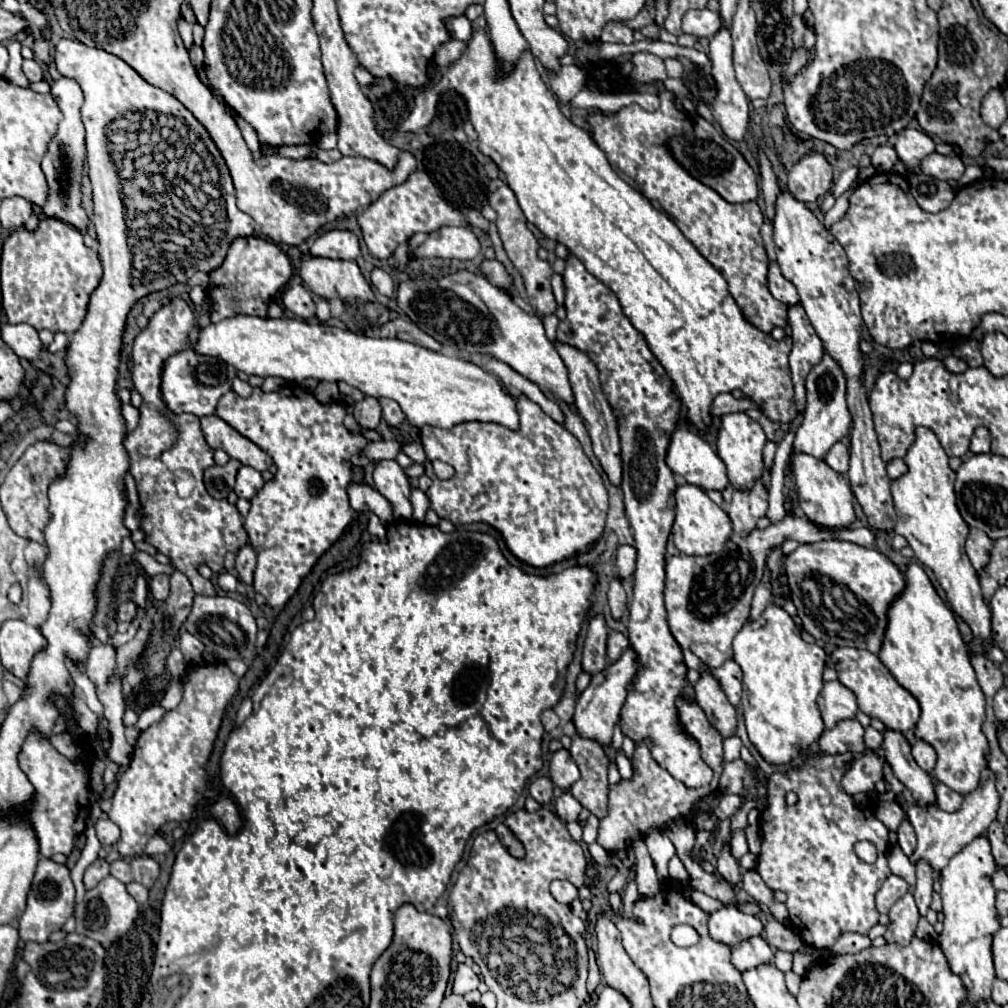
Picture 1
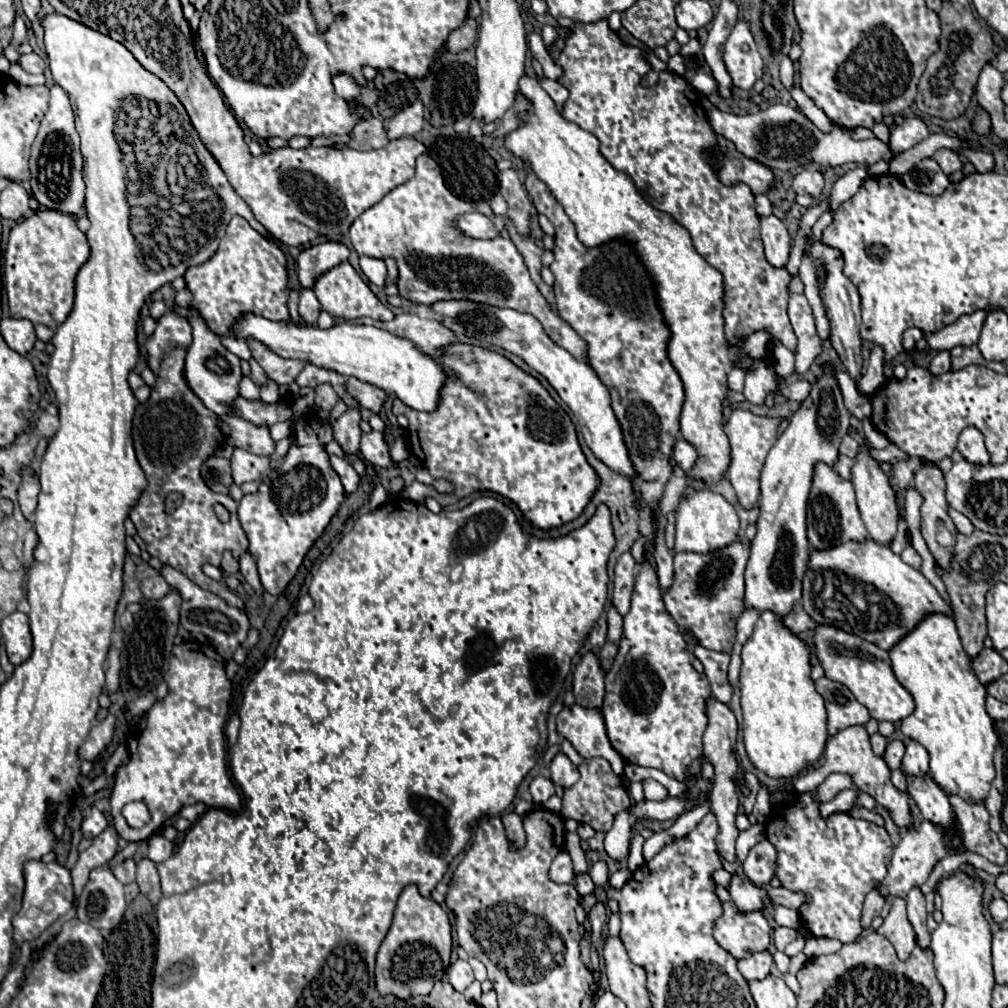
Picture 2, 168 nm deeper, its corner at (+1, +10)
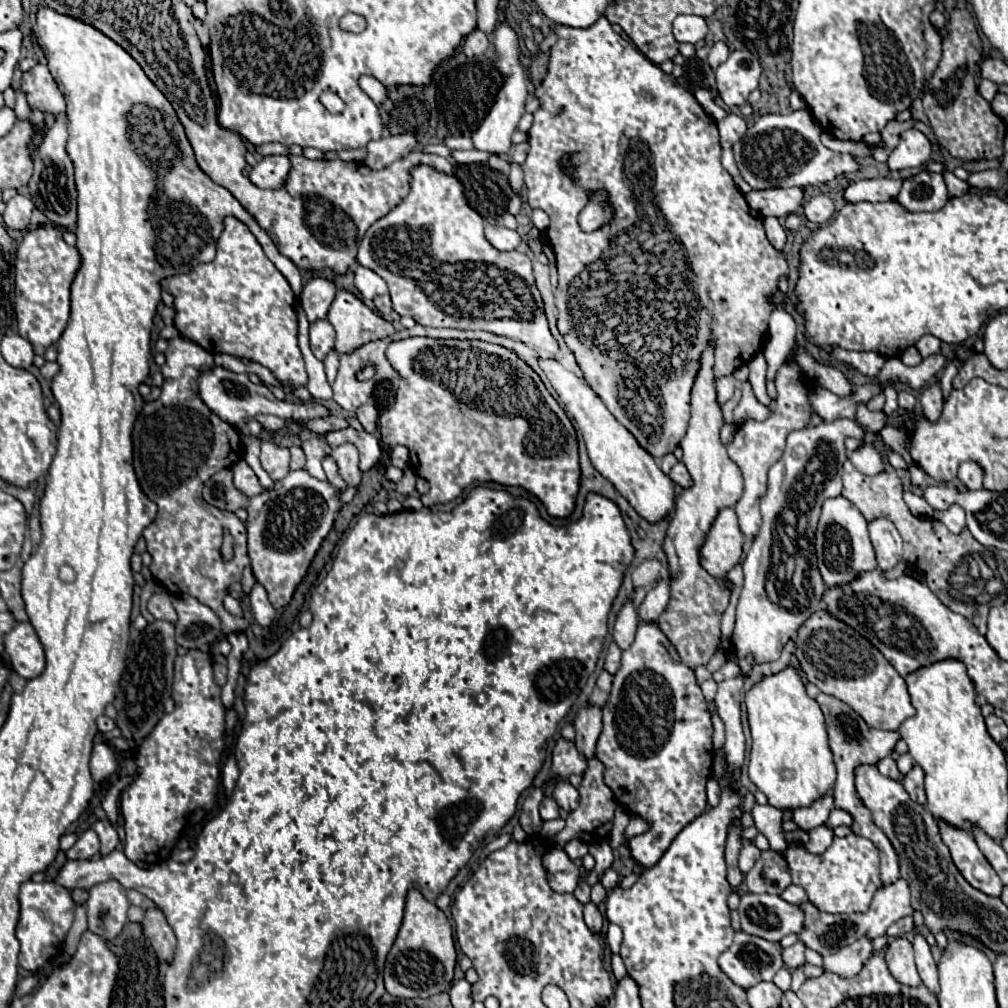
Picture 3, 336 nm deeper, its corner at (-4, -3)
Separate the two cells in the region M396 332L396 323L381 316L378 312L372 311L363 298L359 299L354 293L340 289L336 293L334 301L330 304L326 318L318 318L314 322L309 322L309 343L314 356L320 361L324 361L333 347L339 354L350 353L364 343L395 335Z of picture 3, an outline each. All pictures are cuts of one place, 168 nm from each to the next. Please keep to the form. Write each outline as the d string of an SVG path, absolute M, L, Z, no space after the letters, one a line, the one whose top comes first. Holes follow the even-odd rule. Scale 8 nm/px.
M340 289L335 295L334 301L330 304L326 319L334 328L335 349L341 353L350 353L369 341L382 339L384 337L395 335L397 332L396 323L387 319L378 312L372 311L367 301L357 297L354 293Z
M326 318L309 322L309 343L312 353L320 361L324 361L329 351L335 347L334 328Z

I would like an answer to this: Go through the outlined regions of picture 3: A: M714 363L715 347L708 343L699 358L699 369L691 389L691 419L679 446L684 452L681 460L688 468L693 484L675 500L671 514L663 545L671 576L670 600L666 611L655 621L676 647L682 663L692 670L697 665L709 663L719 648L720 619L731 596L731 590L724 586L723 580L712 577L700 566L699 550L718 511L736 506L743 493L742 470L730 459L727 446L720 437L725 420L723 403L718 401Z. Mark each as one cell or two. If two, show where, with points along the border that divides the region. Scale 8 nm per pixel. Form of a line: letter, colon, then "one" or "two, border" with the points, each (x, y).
A: one

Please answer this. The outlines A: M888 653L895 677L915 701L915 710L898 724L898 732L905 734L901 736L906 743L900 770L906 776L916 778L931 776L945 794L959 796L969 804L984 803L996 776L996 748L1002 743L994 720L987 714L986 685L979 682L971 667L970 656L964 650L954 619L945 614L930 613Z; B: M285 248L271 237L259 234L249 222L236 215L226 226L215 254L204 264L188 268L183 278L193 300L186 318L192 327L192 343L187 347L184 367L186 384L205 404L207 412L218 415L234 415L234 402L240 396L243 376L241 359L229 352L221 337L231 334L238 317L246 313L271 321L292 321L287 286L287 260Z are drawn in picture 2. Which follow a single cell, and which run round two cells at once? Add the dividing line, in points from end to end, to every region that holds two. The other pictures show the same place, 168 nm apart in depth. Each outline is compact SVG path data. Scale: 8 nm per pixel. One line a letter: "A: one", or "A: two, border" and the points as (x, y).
A: two, border (905, 740), (908, 738), (914, 739), (926, 750), (929, 757), (928, 774)
B: two, border (189, 307), (192, 307), (206, 325), (220, 337)

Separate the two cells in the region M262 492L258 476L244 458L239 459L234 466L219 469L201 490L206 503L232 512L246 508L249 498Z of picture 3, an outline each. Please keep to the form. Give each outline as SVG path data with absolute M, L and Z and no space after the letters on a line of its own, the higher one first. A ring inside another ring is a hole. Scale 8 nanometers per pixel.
M244 458L239 459L237 463L230 468L233 474L234 485L238 491L241 491L249 498L252 498L255 495L257 496L263 492L258 476Z
M230 467L219 469L204 483L201 490L206 503L226 511L236 512L239 508L246 508L249 497L236 489Z

